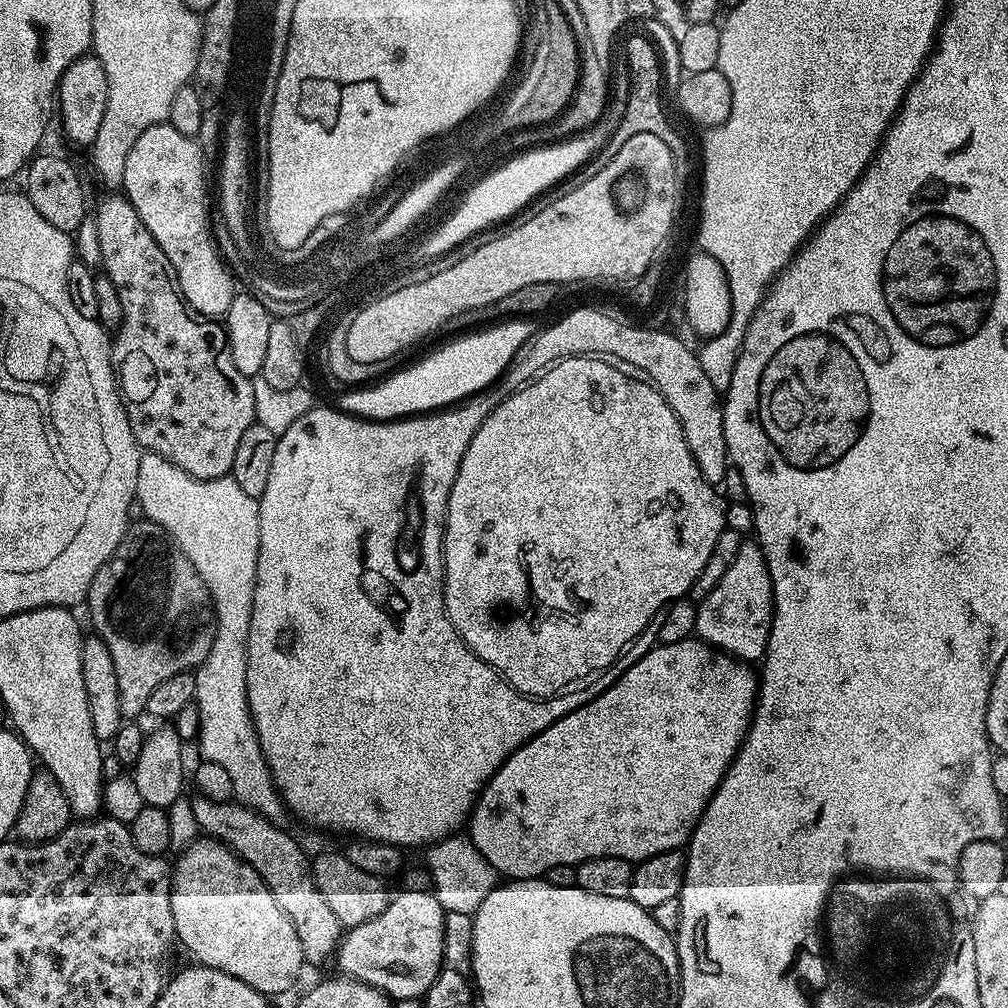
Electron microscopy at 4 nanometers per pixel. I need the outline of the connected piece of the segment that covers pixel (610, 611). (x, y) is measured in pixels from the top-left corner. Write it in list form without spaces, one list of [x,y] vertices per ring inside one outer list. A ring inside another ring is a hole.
[[[567,356],[565,360],[560,360],[557,364],[553,364],[551,368],[541,372],[540,375],[535,377],[531,382],[517,388],[515,392],[509,394],[509,396],[488,415],[486,422],[482,422],[482,426],[478,426],[474,438],[470,438],[470,442],[464,451],[462,462],[456,466],[456,477],[454,478],[452,489],[448,495],[448,511],[444,514],[443,539],[444,609],[447,610],[450,622],[456,627],[456,632],[462,637],[465,644],[467,644],[476,655],[481,656],[491,668],[495,668],[516,691],[523,692],[524,695],[533,698],[547,698],[557,695],[575,682],[581,681],[583,678],[588,678],[589,669],[599,667],[604,670],[608,668],[609,665],[613,664],[612,656],[620,656],[625,646],[632,643],[645,628],[649,627],[649,625],[657,619],[658,613],[665,605],[671,601],[681,599],[681,597],[692,589],[694,578],[698,578],[702,566],[706,566],[706,558],[710,558],[710,550],[714,550],[714,542],[718,542],[718,534],[722,534],[722,530],[726,527],[724,522],[725,501],[722,499],[721,493],[717,491],[713,485],[708,484],[706,478],[702,478],[702,474],[698,470],[698,466],[694,462],[694,458],[690,454],[690,450],[684,441],[682,426],[678,422],[674,410],[665,402],[663,394],[651,383],[645,382],[643,379],[640,379],[641,381],[631,380],[626,373],[619,372],[615,367],[619,368],[615,363],[609,362],[604,358],[597,358],[594,356]],[[504,598],[508,600],[521,600],[521,602],[524,603],[524,616],[520,616],[519,612],[516,610],[508,609],[504,604]]]

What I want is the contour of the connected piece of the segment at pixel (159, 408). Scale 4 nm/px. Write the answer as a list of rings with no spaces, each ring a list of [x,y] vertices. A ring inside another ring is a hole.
[[[104,195],[108,196],[101,198],[94,223],[98,230],[98,246],[102,250],[103,275],[114,282],[122,302],[124,317],[115,329],[110,351],[130,430],[134,430],[136,443],[144,452],[166,458],[194,478],[216,480],[229,475],[238,441],[252,424],[257,423],[252,381],[243,376],[238,366],[234,366],[234,358],[230,358],[225,325],[213,317],[193,312],[184,301],[174,270],[166,254],[162,254],[162,246],[154,242],[154,234],[146,230],[127,196]]]

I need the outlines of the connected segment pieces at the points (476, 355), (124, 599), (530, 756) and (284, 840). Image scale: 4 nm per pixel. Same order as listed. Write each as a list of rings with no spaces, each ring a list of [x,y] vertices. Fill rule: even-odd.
[[[508,318],[503,322],[473,330],[466,336],[460,336],[452,348],[438,354],[430,354],[426,366],[412,369],[407,379],[380,384],[373,388],[348,390],[352,392],[346,393],[338,401],[339,407],[354,416],[377,422],[387,422],[397,418],[407,418],[413,414],[427,414],[433,410],[443,410],[459,401],[466,400],[468,397],[476,395],[477,392],[483,392],[488,385],[496,383],[503,377],[513,358],[518,354],[518,350],[533,334],[534,325],[528,320],[531,319]]]
[[[140,518],[140,521],[129,523],[127,532],[124,533],[122,542],[118,550],[106,561],[98,570],[94,582],[88,591],[86,609],[92,615],[92,624],[95,635],[106,642],[110,650],[110,658],[114,658],[114,674],[118,674],[118,698],[120,699],[120,715],[124,718],[136,718],[139,712],[143,713],[148,706],[150,694],[158,690],[158,686],[166,678],[174,678],[174,674],[195,669],[210,654],[210,646],[216,637],[216,611],[212,608],[212,596],[208,592],[208,587],[202,582],[202,578],[194,570],[194,566],[186,558],[186,554],[177,548],[172,542],[171,536],[162,530],[153,520]]]
[[[689,638],[673,644],[657,643],[642,659],[629,664],[605,692],[595,693],[581,708],[566,714],[558,722],[530,738],[514,754],[510,754],[510,758],[506,758],[504,765],[488,779],[472,806],[472,815],[466,824],[466,832],[472,844],[482,854],[482,858],[486,858],[493,872],[509,881],[534,880],[548,873],[550,866],[577,865],[590,858],[613,856],[629,862],[639,862],[646,858],[654,858],[654,854],[683,849],[692,839],[692,832],[700,820],[700,815],[706,810],[710,798],[716,793],[716,787],[722,782],[728,767],[732,765],[736,751],[744,741],[749,724],[752,723],[758,676],[753,669],[751,672],[748,668],[751,667],[747,663],[717,654],[699,638]]]
[[[203,798],[191,801],[192,819],[195,827],[200,828],[205,837],[228,845],[240,859],[245,860],[252,869],[264,879],[264,884],[274,894],[278,906],[290,918],[298,942],[302,942],[302,954],[309,965],[324,964],[333,959],[342,939],[342,925],[334,910],[330,910],[326,898],[318,894],[312,883],[309,857],[304,857],[300,844],[284,832],[283,827],[270,823],[254,810],[243,808],[235,802],[214,802]]]

